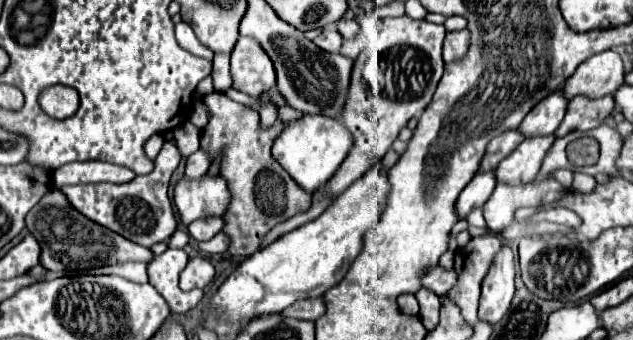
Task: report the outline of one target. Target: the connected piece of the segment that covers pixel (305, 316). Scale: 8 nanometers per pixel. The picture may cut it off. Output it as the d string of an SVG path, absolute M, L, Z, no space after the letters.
M312 298L312 300L298 300L290 308L286 308L282 314L288 316L288 318L316 321L325 311L324 300L322 298Z

